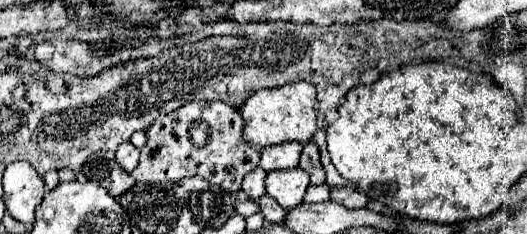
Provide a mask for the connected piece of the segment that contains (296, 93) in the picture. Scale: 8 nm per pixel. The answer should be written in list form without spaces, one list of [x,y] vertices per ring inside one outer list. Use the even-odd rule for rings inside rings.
[[[299,80],[291,82],[281,88],[265,88],[257,90],[253,96],[247,98],[247,102],[241,108],[241,116],[245,120],[245,140],[251,144],[257,144],[259,148],[271,146],[271,144],[283,144],[283,142],[309,142],[317,132],[317,110],[315,110],[315,86]]]

